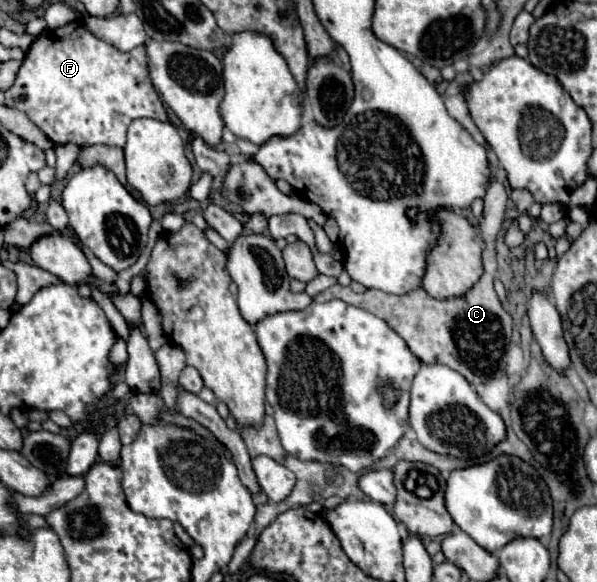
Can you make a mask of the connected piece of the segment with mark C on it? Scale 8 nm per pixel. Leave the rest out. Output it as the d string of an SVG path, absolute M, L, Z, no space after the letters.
M491 165L491 171L493 179L485 195L483 219L479 219L479 237L483 239L483 275L465 295L451 299L435 299L427 295L423 287L417 287L415 291L405 295L391 295L379 289L367 289L365 293L359 295L351 287L343 287L337 283L321 291L313 299L323 303L335 297L343 299L349 305L365 309L387 321L387 325L405 339L413 355L417 355L423 363L443 363L459 371L471 385L483 383L493 371L499 369L501 359L505 355L505 347L511 343L511 327L513 327L511 315L505 311L493 289L493 275L497 269L495 239L505 219L507 193L505 187L495 177L495 165Z

